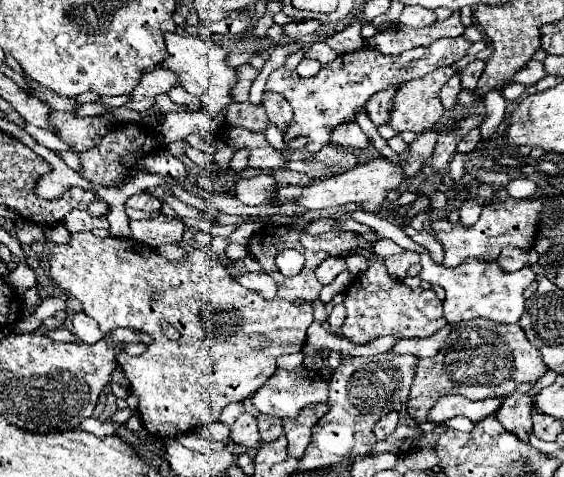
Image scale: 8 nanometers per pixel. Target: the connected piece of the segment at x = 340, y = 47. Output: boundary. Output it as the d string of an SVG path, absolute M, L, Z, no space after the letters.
M354 23L346 27L344 31L340 31L332 37L326 39L326 45L330 49L334 49L338 55L344 55L344 53L352 53L352 51L358 51L362 45L364 45L364 39L360 35L360 25Z

